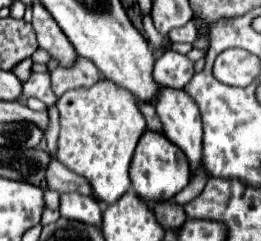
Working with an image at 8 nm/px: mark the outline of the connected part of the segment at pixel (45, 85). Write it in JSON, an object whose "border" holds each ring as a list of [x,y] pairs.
{"border":[[[32,74],[32,78],[28,82],[24,82],[24,94],[20,98],[20,102],[26,102],[26,98],[36,96],[38,100],[42,100],[46,104],[46,108],[54,106],[58,102],[56,94],[52,92],[50,86],[50,74]]]}

